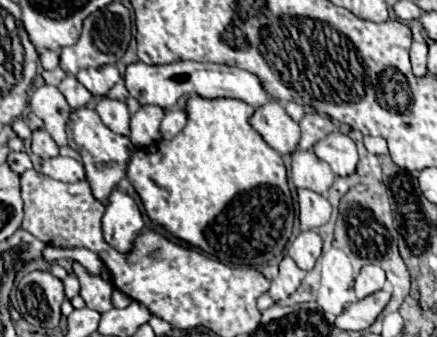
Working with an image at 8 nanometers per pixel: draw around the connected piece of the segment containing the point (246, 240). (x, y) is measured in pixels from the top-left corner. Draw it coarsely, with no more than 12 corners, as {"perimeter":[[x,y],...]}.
{"perimeter":[[236,98],[136,148],[146,214],[226,264],[280,256],[282,156]]}

